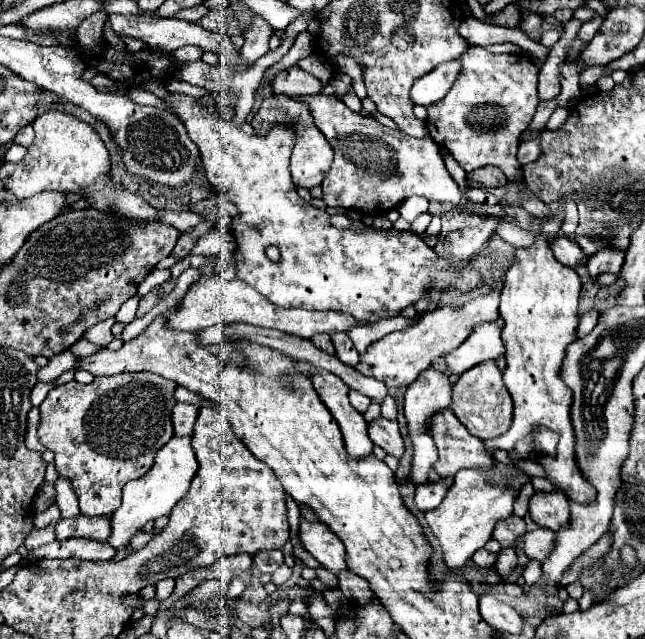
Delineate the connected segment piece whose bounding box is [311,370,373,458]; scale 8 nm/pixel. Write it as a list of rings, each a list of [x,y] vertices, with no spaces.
[[[317,370],[317,372],[319,374],[315,374],[311,378],[313,388],[317,390],[319,398],[333,414],[335,422],[339,424],[347,454],[351,458],[369,456],[373,450],[373,442],[367,434],[367,422],[363,420],[363,414],[359,414],[351,406],[351,402],[347,398],[347,392],[349,392],[347,384],[339,376],[335,376],[327,370]]]

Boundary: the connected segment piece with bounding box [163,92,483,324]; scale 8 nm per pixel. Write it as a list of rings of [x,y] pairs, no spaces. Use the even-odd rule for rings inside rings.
[[[173,92],[169,94],[167,98],[163,98],[163,102],[167,104],[167,108],[171,108],[185,124],[189,136],[193,138],[193,142],[197,144],[199,152],[201,152],[201,162],[203,162],[203,168],[207,172],[207,178],[211,180],[211,184],[219,190],[219,194],[223,194],[229,202],[233,202],[237,208],[239,208],[239,216],[233,220],[233,234],[235,234],[235,240],[237,240],[237,250],[235,250],[235,262],[237,262],[237,278],[241,278],[243,282],[247,282],[249,286],[253,286],[257,292],[261,292],[269,302],[281,306],[281,308],[305,308],[305,310],[335,310],[335,312],[345,312],[345,314],[351,314],[357,322],[377,322],[377,320],[383,320],[383,318],[389,318],[389,316],[395,316],[399,314],[399,310],[411,306],[417,298],[421,298],[425,292],[427,292],[427,286],[429,290],[431,288],[441,288],[441,290],[451,290],[455,288],[455,292],[469,292],[473,288],[477,288],[481,284],[481,274],[469,266],[463,266],[457,270],[457,266],[449,264],[445,258],[437,258],[437,254],[423,242],[421,236],[417,234],[411,234],[411,232],[403,232],[403,230],[375,230],[367,224],[363,224],[361,220],[351,220],[347,218],[345,214],[327,214],[325,210],[319,210],[315,206],[311,206],[309,202],[305,202],[299,194],[297,194],[297,188],[295,184],[291,182],[291,174],[289,174],[289,156],[291,156],[291,150],[293,150],[293,132],[291,130],[285,130],[285,128],[273,128],[267,136],[257,136],[257,134],[245,134],[233,120],[227,120],[221,112],[211,112],[207,106],[199,104],[199,98],[193,98],[193,96],[185,96],[185,94],[179,94],[179,92]],[[267,246],[277,246],[279,252],[281,252],[281,260],[279,262],[271,262],[267,256],[265,256],[265,248]]]

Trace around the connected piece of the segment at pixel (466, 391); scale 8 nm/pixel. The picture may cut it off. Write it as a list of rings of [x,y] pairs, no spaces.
[[[483,362],[467,370],[467,374],[459,376],[457,384],[453,384],[451,410],[465,424],[465,428],[481,440],[501,436],[509,430],[511,416],[513,416],[513,402],[501,380],[501,370],[497,368],[495,362]]]

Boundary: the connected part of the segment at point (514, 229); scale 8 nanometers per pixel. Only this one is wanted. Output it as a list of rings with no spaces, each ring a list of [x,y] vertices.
[[[499,218],[497,220],[497,226],[495,226],[495,234],[509,242],[511,246],[515,248],[531,248],[533,242],[535,242],[535,234],[533,232],[527,232],[523,228],[519,228],[515,222],[509,222],[505,218]]]

